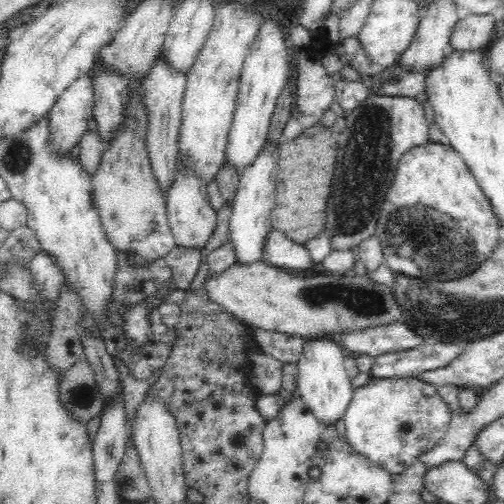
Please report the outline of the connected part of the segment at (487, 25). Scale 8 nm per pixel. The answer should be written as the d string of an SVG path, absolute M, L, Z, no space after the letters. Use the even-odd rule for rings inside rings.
M491 13L484 15L462 14L452 27L448 39L449 47L453 52L486 49L488 47L488 34L493 31L495 21Z

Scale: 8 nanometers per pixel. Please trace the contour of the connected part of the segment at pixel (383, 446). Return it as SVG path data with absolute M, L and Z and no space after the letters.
M373 377L368 384L354 389L352 398L341 417L345 422L349 448L380 465L382 469L400 474L414 464L422 453L442 440L451 419L451 410L438 396L437 387L434 384L426 384L417 377L406 379Z

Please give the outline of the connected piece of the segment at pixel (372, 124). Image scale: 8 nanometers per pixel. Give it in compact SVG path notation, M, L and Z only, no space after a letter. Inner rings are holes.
M374 95L345 117L346 128L337 137L336 174L327 198L323 231L329 234L331 250L356 250L358 244L375 235L380 210L392 186L400 160L415 147L429 142L427 122L420 99Z

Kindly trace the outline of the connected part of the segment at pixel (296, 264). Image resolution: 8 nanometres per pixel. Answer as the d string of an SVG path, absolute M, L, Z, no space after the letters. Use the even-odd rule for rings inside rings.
M273 227L265 236L261 260L275 267L299 271L314 264L303 245L286 238L284 233Z

